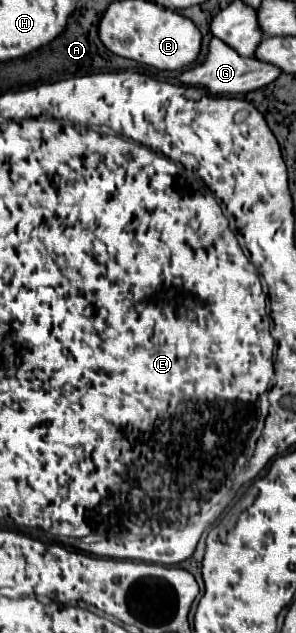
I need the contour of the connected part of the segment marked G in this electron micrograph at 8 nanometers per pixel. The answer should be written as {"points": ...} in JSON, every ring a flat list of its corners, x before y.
{"points":[[216,37,208,45,208,53,204,59,204,65,196,65,182,75,178,75,178,81,182,85,192,85,192,87,204,87,208,95,236,95,236,93,248,93,252,89,260,89,268,85,268,81,274,81,280,75,278,69,272,69,272,65,264,65,256,61,254,57,246,59,240,57,238,53,232,53,228,45,222,41,216,41]]}

